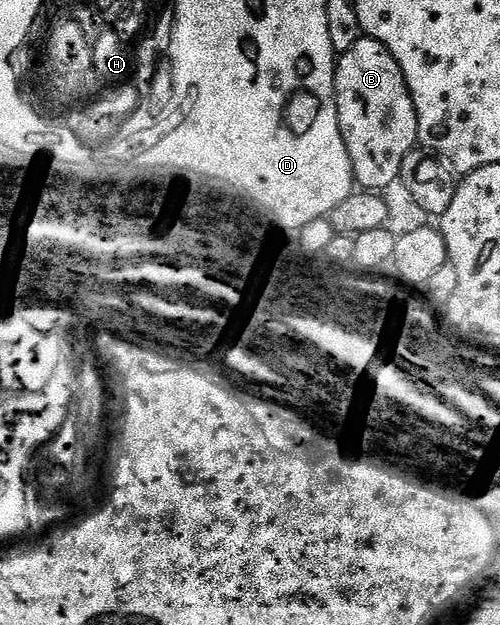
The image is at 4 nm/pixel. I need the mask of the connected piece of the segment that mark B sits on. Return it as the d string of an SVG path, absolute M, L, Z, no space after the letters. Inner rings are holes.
M362 37L355 41L355 45L351 45L351 49L340 52L336 60L333 96L337 98L339 129L343 133L343 141L351 157L351 169L356 186L366 191L384 192L384 187L396 184L400 180L407 153L411 153L418 146L415 101L403 77L403 69L379 40Z

